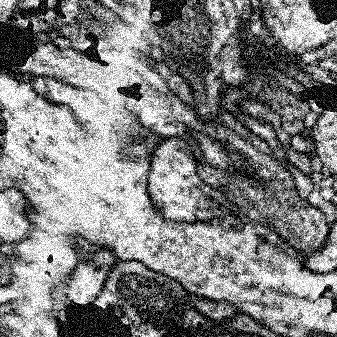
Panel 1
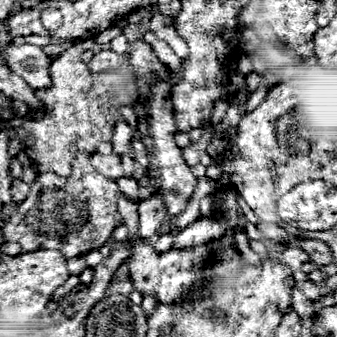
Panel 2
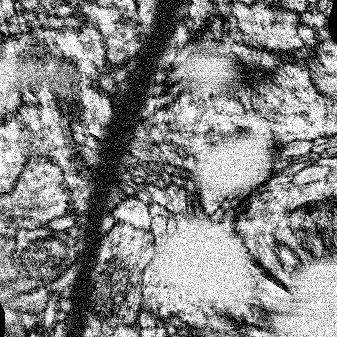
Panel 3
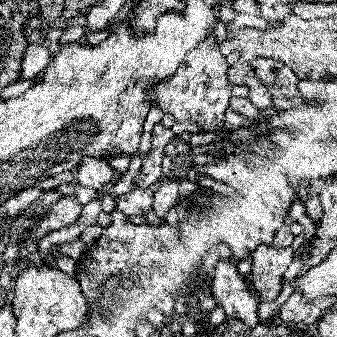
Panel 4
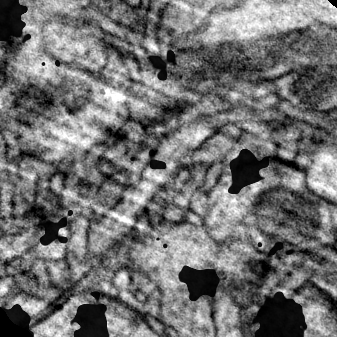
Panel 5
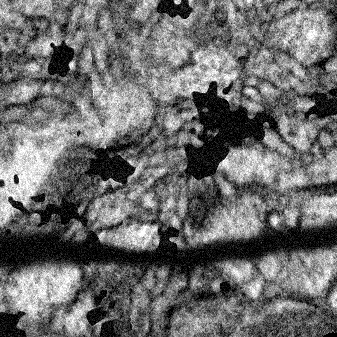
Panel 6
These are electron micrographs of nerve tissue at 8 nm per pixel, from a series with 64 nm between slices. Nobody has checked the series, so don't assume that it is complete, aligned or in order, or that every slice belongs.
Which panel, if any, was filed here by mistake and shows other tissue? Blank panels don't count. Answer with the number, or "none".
1

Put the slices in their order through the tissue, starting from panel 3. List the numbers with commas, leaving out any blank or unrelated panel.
3, 2, 5, 6, 4

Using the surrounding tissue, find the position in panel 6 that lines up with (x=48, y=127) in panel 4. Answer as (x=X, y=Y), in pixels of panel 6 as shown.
(x=56, y=160)

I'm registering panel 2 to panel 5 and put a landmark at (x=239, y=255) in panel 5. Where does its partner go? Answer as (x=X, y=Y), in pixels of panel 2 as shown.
(x=57, y=152)

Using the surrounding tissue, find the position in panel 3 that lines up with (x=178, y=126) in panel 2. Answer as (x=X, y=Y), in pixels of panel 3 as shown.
(x=153, y=131)

